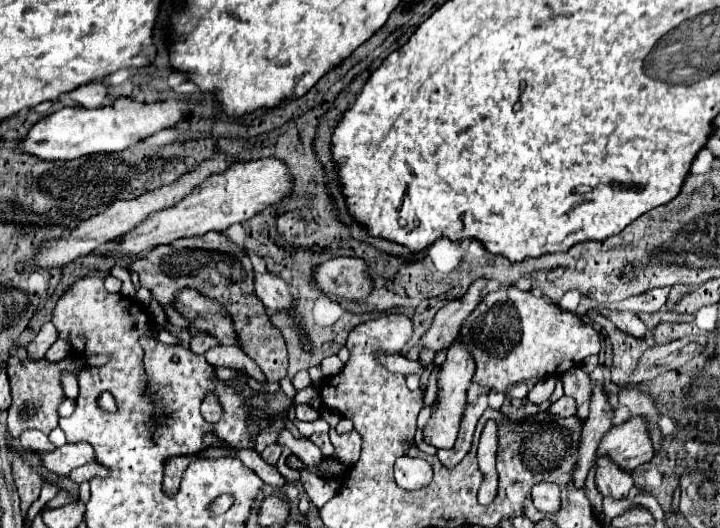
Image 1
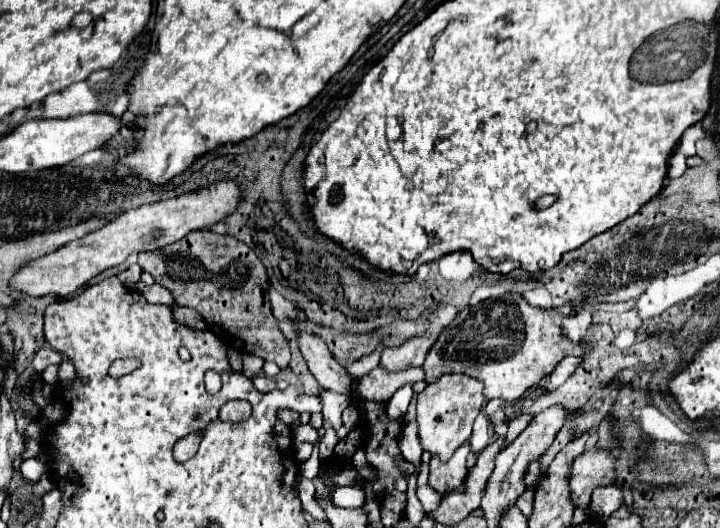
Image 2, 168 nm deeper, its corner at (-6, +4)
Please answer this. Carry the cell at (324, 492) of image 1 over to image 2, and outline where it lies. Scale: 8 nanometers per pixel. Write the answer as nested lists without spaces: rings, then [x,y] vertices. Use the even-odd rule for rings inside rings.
[[[340,487],[334,491],[336,507],[360,507],[364,503],[362,487]]]

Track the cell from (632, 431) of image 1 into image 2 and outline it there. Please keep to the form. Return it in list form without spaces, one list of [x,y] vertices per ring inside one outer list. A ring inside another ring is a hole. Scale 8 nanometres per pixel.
[[[598,449],[584,451],[572,463],[572,469],[568,473],[568,489],[574,507],[588,507],[592,491],[614,481],[614,463],[616,457],[612,451]]]

